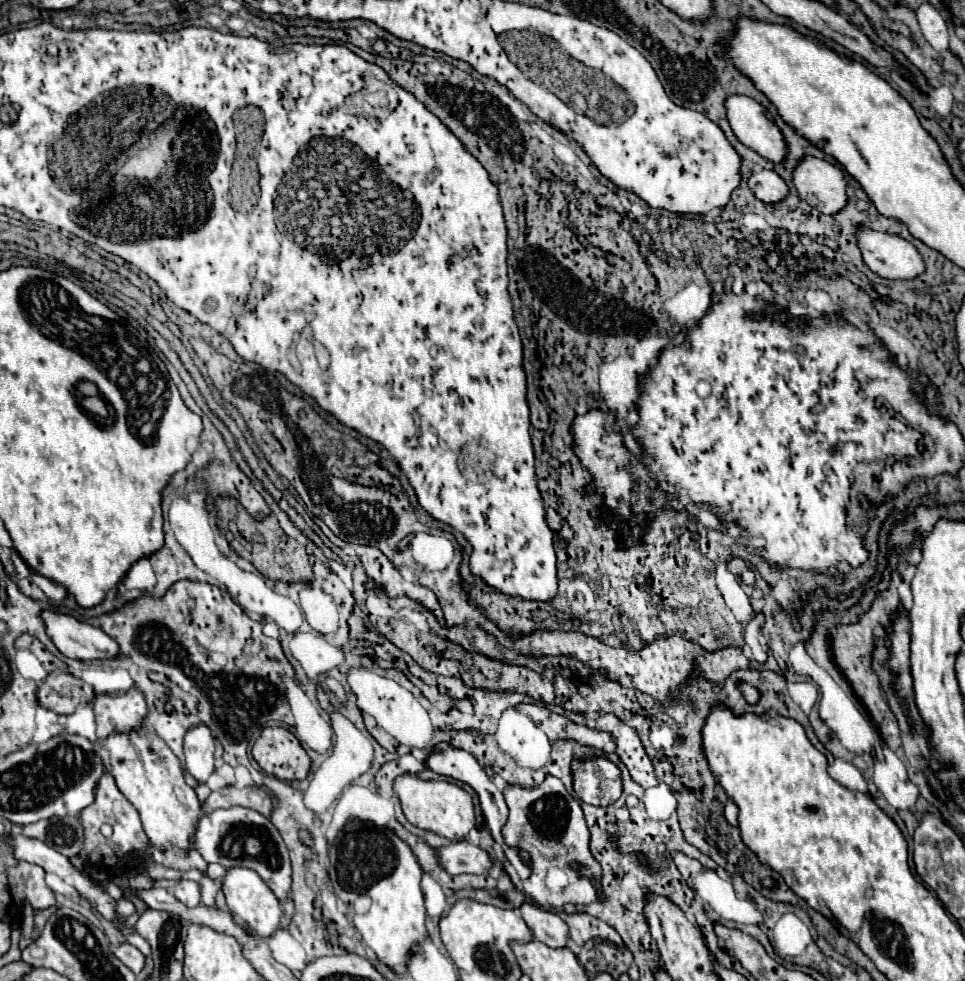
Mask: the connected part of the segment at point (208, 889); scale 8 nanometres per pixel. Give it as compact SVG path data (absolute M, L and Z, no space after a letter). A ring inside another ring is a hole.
M187 870L187 872L181 872L183 878L189 878L189 880L195 880L197 884L201 884L201 902L205 906L215 906L215 894L217 890L221 888L221 882L219 880L211 880L209 876L203 876L199 870Z

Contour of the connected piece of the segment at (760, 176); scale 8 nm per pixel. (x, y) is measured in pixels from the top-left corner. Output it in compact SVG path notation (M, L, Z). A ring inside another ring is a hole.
M755 170L749 176L747 186L761 202L767 202L767 204L779 202L783 200L783 196L787 196L787 184L773 170Z

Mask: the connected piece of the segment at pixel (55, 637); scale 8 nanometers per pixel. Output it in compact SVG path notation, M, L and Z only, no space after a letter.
M43 612L47 634L61 654L75 660L107 660L119 654L119 644L103 630L67 614Z

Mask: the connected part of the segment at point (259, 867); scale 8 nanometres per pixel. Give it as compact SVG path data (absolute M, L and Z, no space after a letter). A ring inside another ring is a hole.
M233 806L229 810L215 810L211 814L203 814L199 818L199 826L195 834L195 848L207 864L215 862L227 870L237 866L255 870L281 902L289 898L291 892L289 850L277 828L271 824L271 820L267 820L259 812ZM267 830L269 830L269 842L267 842Z

